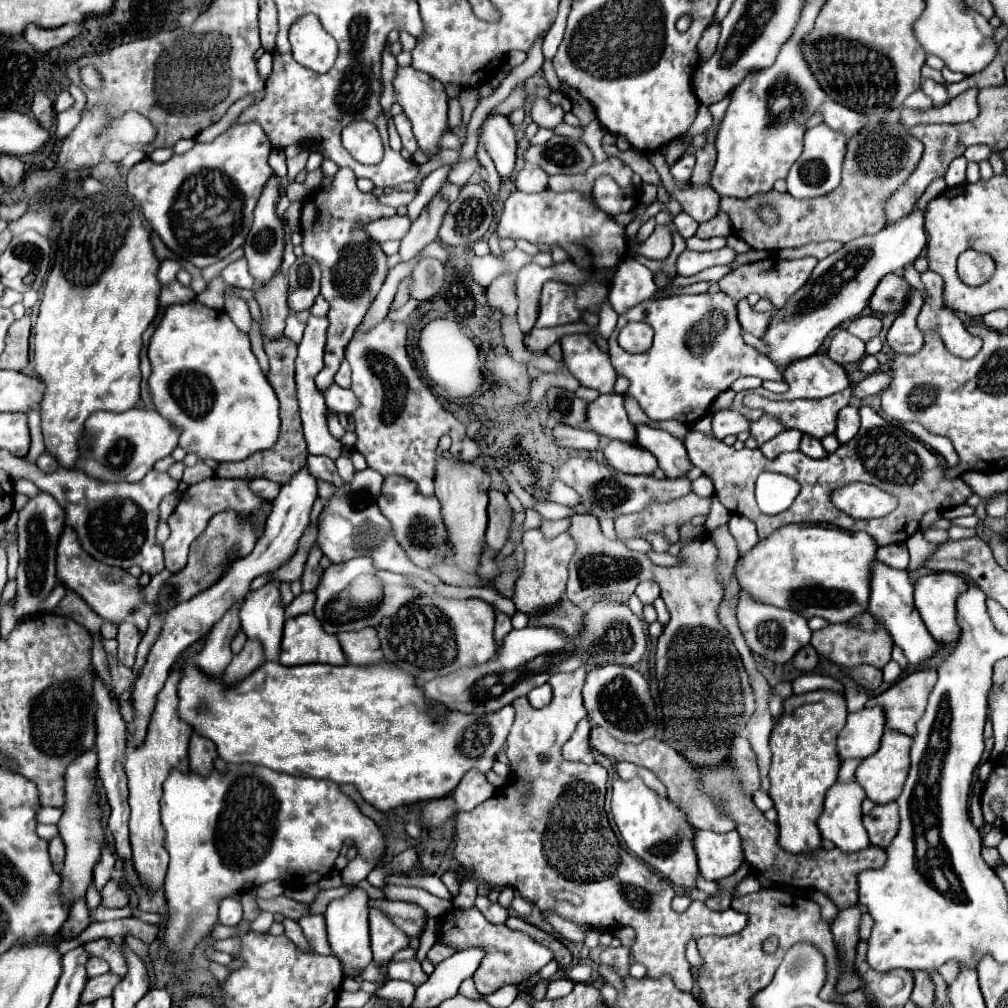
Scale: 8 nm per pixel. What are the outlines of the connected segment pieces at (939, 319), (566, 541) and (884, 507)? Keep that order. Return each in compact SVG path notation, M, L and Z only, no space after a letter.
M926 270L922 274L922 284L926 288L926 298L917 318L917 326L922 332L934 330L942 334L944 344L952 354L960 358L972 358L982 348L982 340L970 334L962 320L944 302L944 280L940 274Z
M528 530L522 536L522 546L526 556L524 570L522 576L516 580L512 602L516 604L518 612L524 612L528 616L542 616L564 600L568 582L568 564L572 560L572 554L576 552L576 542L570 536L570 532L562 532L552 540L544 540L540 530Z
M850 482L832 492L832 504L852 518L880 518L890 514L898 500L872 484Z

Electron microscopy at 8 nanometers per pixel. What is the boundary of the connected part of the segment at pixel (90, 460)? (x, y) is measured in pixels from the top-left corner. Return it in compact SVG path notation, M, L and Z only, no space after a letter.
M130 408L122 414L114 412L94 412L86 420L86 434L92 436L88 450L82 446L82 458L76 468L96 476L98 480L130 480L140 482L140 478L164 456L170 456L178 446L180 428L174 422L168 422L158 410L150 408Z

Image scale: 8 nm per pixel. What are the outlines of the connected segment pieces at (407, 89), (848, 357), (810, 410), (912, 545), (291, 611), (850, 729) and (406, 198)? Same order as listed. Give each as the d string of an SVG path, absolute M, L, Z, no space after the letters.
M398 66L392 86L394 86L394 96L396 96L394 102L404 108L404 114L412 122L412 132L418 140L418 146L424 152L428 152L428 156L434 156L438 152L440 136L448 130L448 122L446 122L448 96L446 96L444 86L436 78L416 70L412 66Z
M838 330L830 342L828 356L838 364L854 364L864 356L864 342L846 330Z
M846 388L836 396L824 400L792 400L792 402L770 402L756 394L748 394L744 404L750 408L762 408L766 414L778 416L788 428L808 432L818 440L826 434L832 434L836 428L836 414L848 404L852 390Z
M916 532L908 542L906 542L908 550L910 550L910 570L918 570L922 566L922 562L932 554L932 550L936 550L936 544L930 544L924 540L922 532Z
M302 592L300 596L296 596L292 600L292 604L286 608L286 618L292 618L292 616L298 616L298 614L306 614L306 612L312 612L314 608L314 602L316 602L316 596L314 592Z
M872 706L848 714L848 722L838 734L838 754L846 758L866 758L880 748L886 720L884 708Z
M394 190L394 192L388 194L388 196L386 196L386 194L380 196L380 202L398 208L398 206L406 206L406 204L410 204L414 196L416 196L416 192L398 192L398 190Z

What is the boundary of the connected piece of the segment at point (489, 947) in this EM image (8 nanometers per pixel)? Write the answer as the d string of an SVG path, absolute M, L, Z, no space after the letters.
M478 908L450 910L438 918L438 926L440 926L438 940L444 942L446 946L452 946L456 950L464 950L464 948L472 948L472 946L486 948L488 954L482 960L478 972L474 974L474 984L480 994L492 994L498 988L502 988L504 984L520 984L532 972L544 968L554 958L546 946L532 940L528 934L518 932L518 930L510 930L506 924L500 924L500 926L490 924L480 914Z

